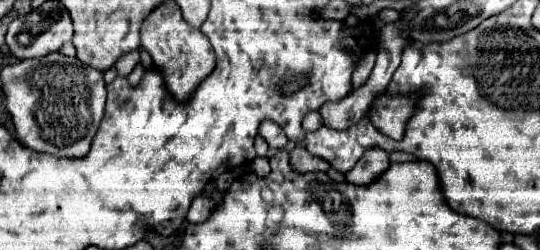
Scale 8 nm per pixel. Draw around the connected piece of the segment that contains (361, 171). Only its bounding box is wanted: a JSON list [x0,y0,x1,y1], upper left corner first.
[346,150,390,186]

